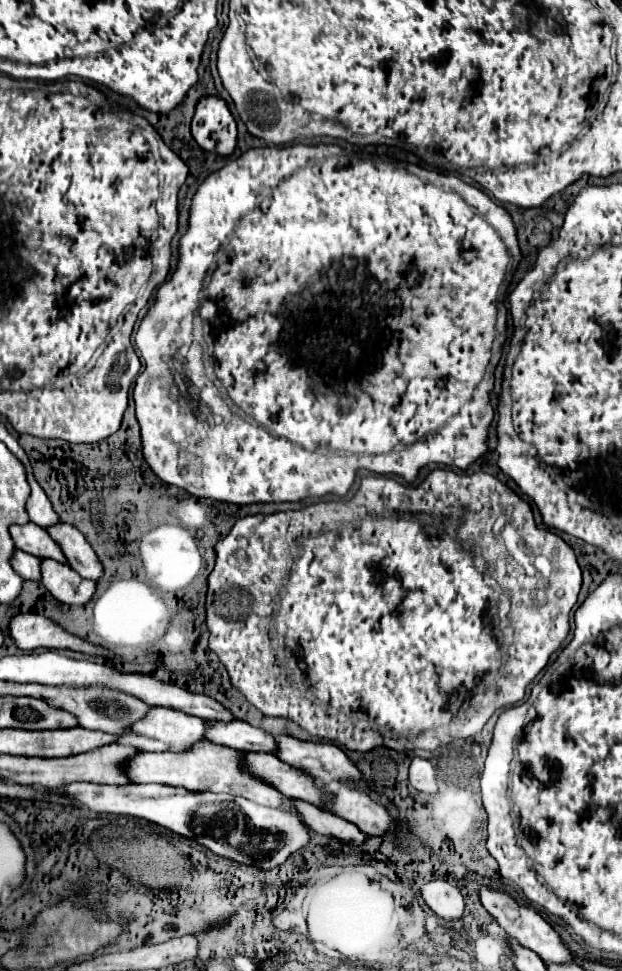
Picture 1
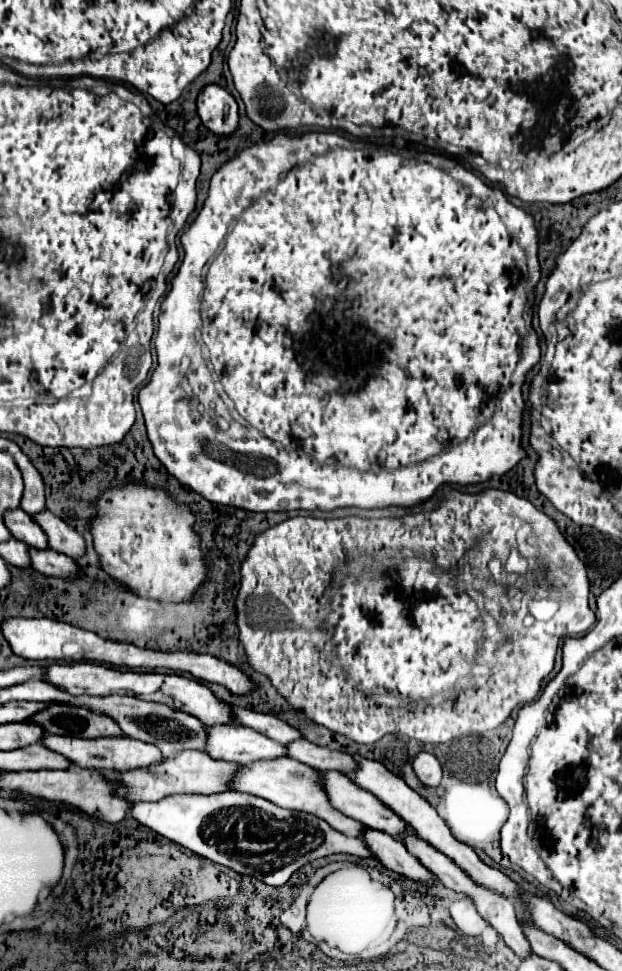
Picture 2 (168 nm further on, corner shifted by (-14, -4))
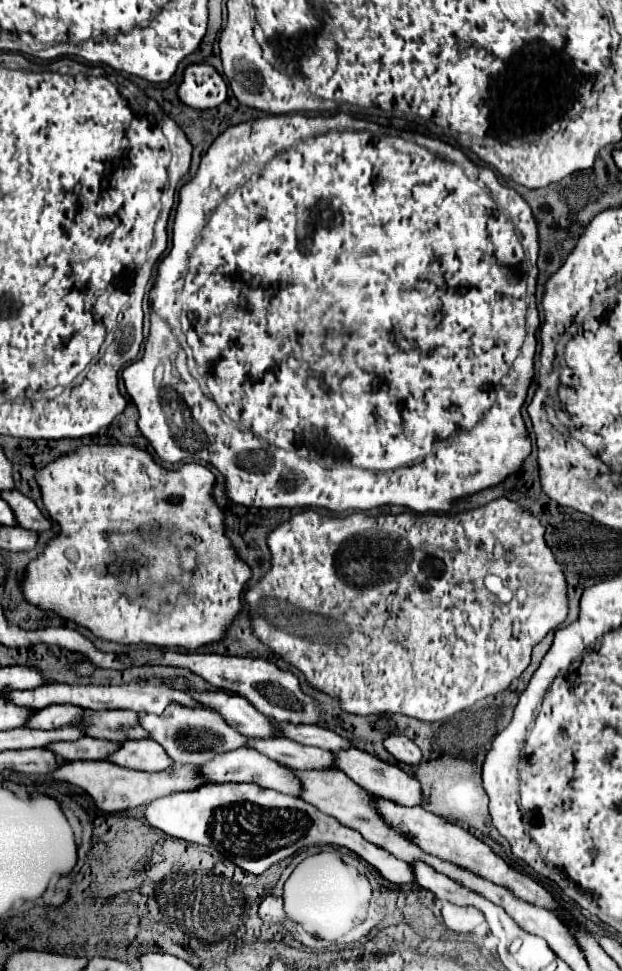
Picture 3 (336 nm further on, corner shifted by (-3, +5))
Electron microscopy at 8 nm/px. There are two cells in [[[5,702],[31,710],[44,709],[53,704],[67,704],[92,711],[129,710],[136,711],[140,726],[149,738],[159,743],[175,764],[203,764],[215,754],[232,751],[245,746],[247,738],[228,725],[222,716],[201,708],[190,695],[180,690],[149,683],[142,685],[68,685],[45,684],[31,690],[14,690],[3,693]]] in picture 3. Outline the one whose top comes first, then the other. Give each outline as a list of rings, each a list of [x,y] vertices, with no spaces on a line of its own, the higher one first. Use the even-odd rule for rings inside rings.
[[[130,683],[130,685],[68,685],[68,684],[45,684],[41,687],[31,690],[14,690],[8,693],[3,693],[1,698],[5,702],[16,704],[18,707],[24,707],[31,710],[44,709],[53,704],[67,704],[81,707],[81,709],[92,711],[103,710],[129,710],[137,713],[148,712],[155,715],[160,715],[170,703],[178,703],[180,706],[201,708],[201,705],[196,704],[190,695],[180,690],[149,683],[142,685],[138,683]]]
[[[170,703],[160,715],[137,713],[140,726],[149,738],[159,743],[175,764],[203,764],[215,754],[245,746],[247,738],[228,725],[222,716],[206,708],[191,708]]]

